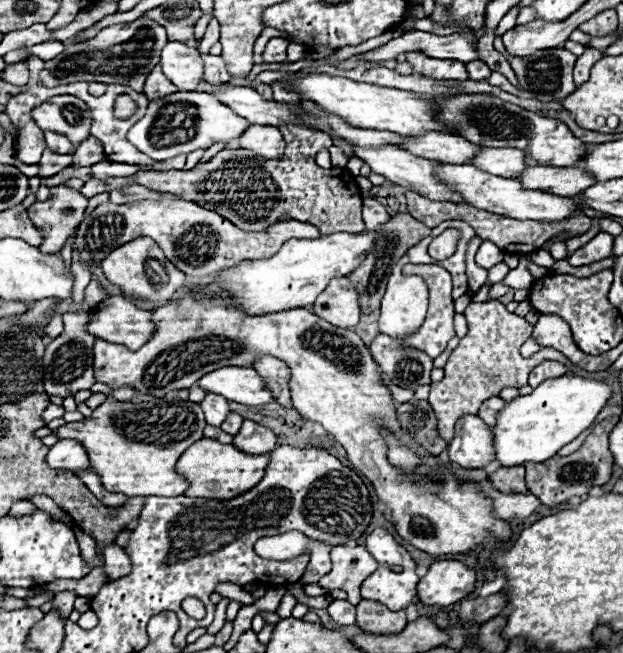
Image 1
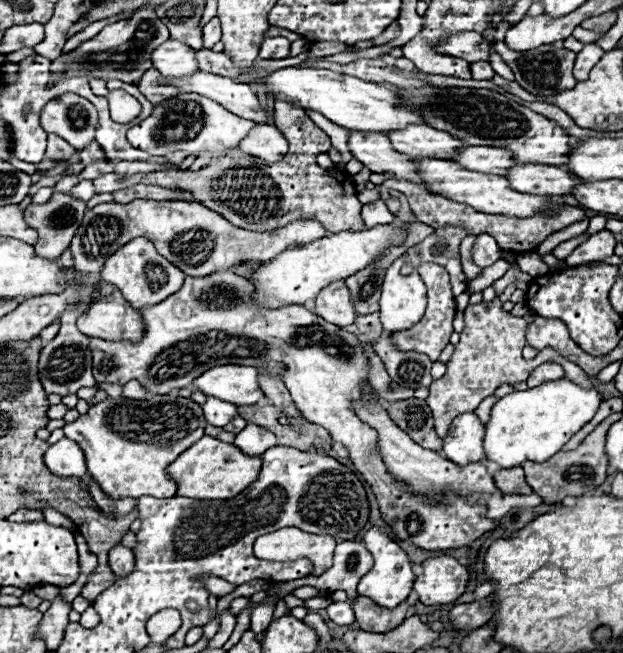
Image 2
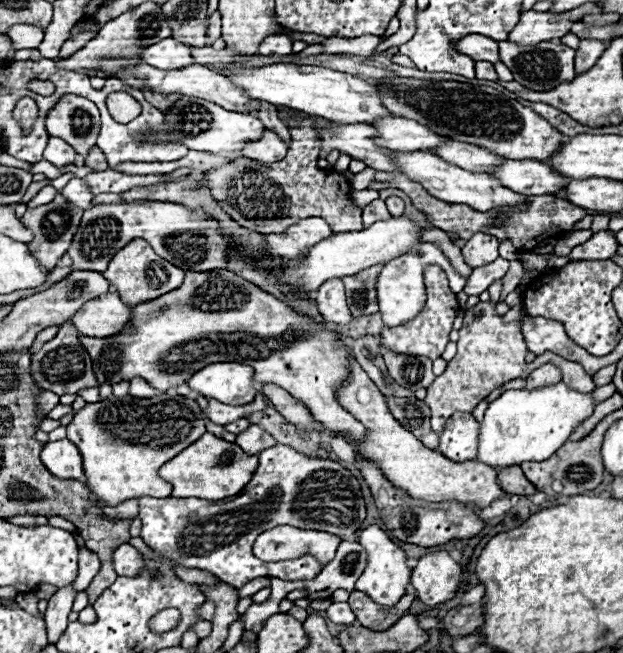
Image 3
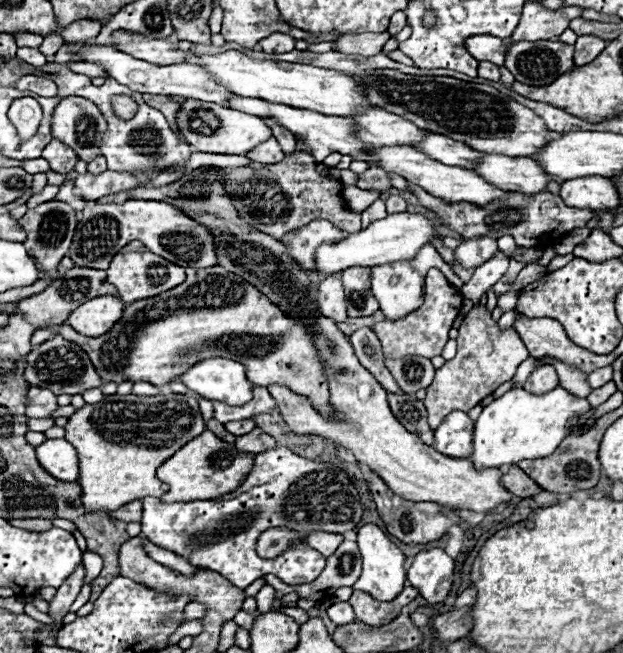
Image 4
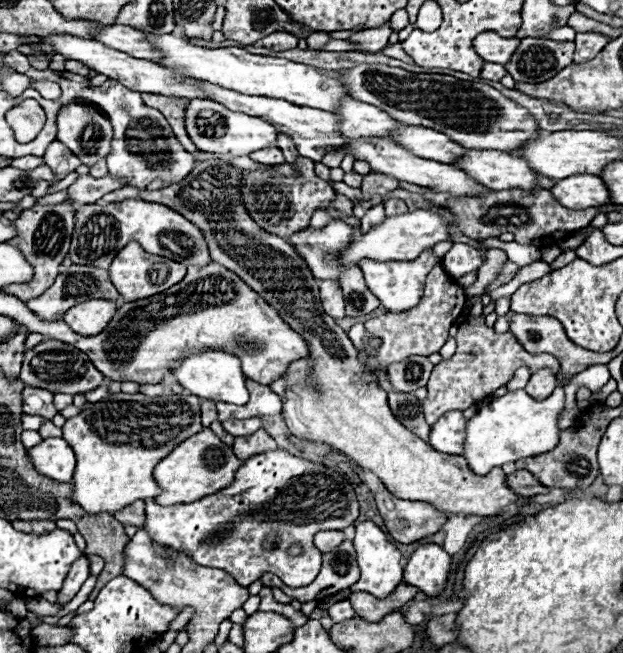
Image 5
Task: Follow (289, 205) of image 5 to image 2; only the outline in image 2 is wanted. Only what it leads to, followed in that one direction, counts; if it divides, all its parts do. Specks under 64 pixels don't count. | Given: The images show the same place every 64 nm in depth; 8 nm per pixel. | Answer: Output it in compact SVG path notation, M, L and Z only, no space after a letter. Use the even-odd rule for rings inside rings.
M275 101L274 116L275 125L290 144L288 154L280 162L266 164L246 154L226 152L198 172L168 170L134 176L104 174L92 180L96 194L124 190L134 184L158 184L192 192L192 196L206 208L222 214L224 218L228 218L228 222L244 230L278 230L292 220L320 220L328 234L336 234L340 230L364 230L364 222L360 218L362 204L356 198L352 176L346 170L324 170L316 164L316 156L330 150L330 138L326 136L326 132L322 132L306 116L305 110L294 104Z

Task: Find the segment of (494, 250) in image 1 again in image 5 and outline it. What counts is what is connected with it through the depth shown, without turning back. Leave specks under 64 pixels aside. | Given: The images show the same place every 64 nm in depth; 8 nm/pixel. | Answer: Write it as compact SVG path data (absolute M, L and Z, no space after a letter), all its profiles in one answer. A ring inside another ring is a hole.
M454 242L448 254L442 258L442 262L444 262L444 268L450 272L450 276L460 278L482 266L482 254L474 246Z

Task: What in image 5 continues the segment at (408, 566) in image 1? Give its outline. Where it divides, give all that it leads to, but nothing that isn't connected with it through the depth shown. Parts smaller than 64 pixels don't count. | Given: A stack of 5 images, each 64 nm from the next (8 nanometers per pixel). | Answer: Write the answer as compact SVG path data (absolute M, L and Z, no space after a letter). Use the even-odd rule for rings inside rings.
M364 520L364 522L356 524L356 536L354 536L352 544L358 554L358 566L360 566L362 574L360 574L360 580L350 586L350 590L352 592L364 590L368 594L376 594L376 598L386 598L386 594L396 590L396 586L402 582L402 566L400 566L402 554L400 554L400 550L388 542L386 534L372 520Z

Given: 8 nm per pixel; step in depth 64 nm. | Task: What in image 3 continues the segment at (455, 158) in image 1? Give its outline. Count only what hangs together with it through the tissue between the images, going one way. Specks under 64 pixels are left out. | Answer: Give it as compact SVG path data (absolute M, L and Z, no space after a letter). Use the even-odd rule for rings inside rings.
M386 116L386 118L376 120L372 126L378 132L374 142L388 150L404 150L404 152L406 150L408 152L432 150L444 138L444 136L428 130L426 126L422 126L414 120L402 118L402 116Z

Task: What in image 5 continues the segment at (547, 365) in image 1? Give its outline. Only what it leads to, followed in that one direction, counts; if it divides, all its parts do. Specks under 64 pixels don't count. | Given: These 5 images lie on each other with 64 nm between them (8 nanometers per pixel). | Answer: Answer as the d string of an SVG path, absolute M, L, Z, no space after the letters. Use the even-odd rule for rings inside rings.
M540 370L540 372L530 376L530 380L528 380L524 390L536 400L544 400L544 398L548 398L548 394L552 394L552 390L556 386L558 386L556 384L556 376L550 370Z

